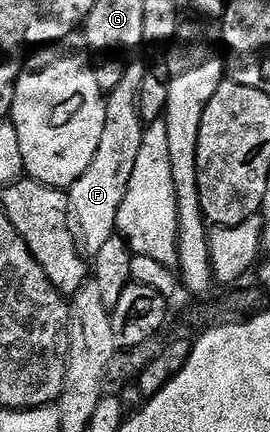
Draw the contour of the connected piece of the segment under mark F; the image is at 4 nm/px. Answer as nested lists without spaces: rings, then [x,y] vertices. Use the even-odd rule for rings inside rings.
[[[128,63],[118,89],[109,92],[104,108],[106,125],[102,129],[102,141],[98,141],[98,153],[90,161],[90,169],[78,177],[67,188],[70,222],[76,237],[76,245],[81,255],[91,257],[106,245],[116,234],[118,208],[122,206],[122,197],[130,185],[130,176],[134,174],[134,165],[138,161],[138,149],[142,149],[144,136],[140,118],[140,90],[146,74],[146,68],[140,63]]]

